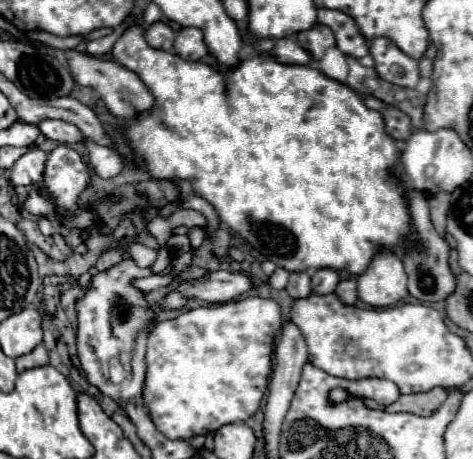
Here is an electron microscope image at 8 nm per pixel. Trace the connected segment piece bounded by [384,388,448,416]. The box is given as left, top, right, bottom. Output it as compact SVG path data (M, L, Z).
M432 388L430 392L418 392L410 396L400 396L394 404L386 406L386 412L410 412L420 416L430 416L444 400L446 400L444 388Z

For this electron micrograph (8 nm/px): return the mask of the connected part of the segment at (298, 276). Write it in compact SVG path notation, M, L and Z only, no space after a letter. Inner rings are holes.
M304 270L304 272L292 272L286 290L288 290L288 294L292 298L304 298L304 296L308 296L312 292L310 290L310 272L308 270Z

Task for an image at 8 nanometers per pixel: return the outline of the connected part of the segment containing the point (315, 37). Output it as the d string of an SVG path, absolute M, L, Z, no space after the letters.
M316 24L314 28L310 30L304 30L304 32L298 32L296 34L296 42L306 48L314 60L320 60L324 56L324 52L336 44L334 36L332 36L332 30L324 24Z

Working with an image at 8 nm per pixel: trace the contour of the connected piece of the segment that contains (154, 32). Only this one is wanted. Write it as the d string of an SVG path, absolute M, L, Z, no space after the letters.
M158 20L158 22L154 22L152 26L146 28L146 40L152 48L170 52L174 48L174 38L176 38L174 30L162 20Z

